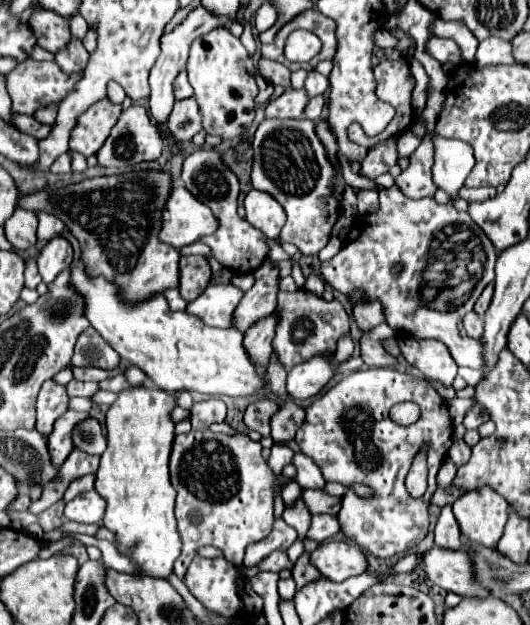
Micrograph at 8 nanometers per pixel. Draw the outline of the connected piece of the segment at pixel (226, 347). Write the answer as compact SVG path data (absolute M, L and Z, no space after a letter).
M71 266L71 282L85 294L85 316L89 318L91 326L117 350L121 360L125 360L131 366L141 368L157 388L161 390L189 390L189 392L201 392L209 396L231 396L231 398L243 398L253 396L267 388L267 376L261 376L251 362L245 346L243 346L243 332L237 328L213 328L203 324L201 318L189 316L187 312L171 312L167 300L161 296L151 298L149 302L141 302L139 306L129 306L121 302L119 290L107 282L103 276L91 278L85 274L81 266Z

